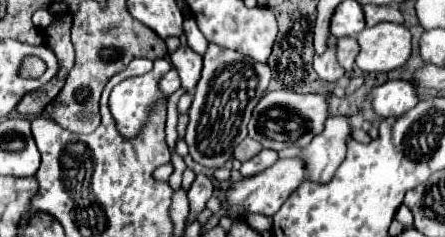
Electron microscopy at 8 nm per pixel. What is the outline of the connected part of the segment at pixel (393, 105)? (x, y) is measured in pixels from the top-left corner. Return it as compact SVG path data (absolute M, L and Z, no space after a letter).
M390 80L370 90L370 102L380 118L400 116L418 104L418 90L408 80Z

